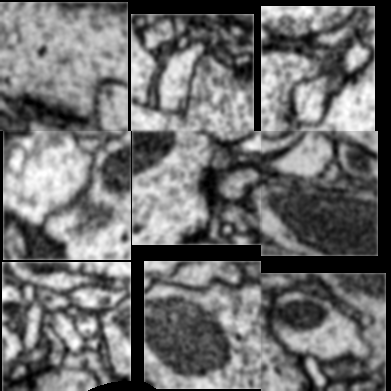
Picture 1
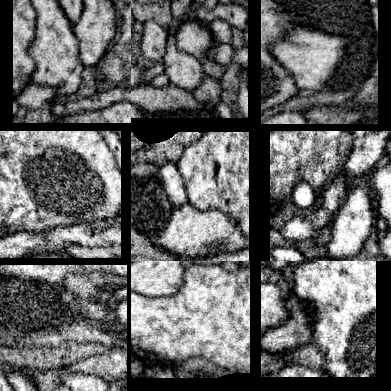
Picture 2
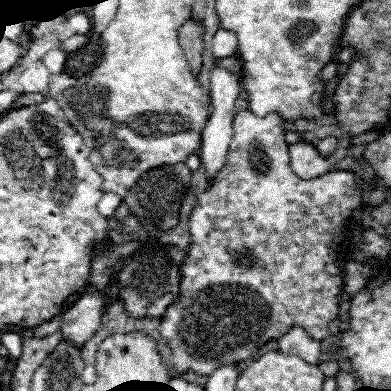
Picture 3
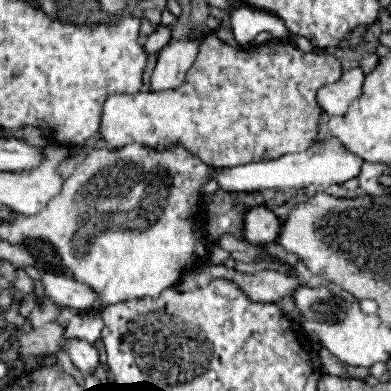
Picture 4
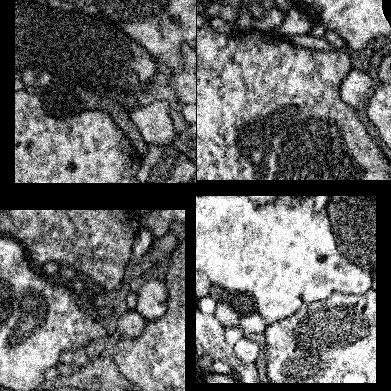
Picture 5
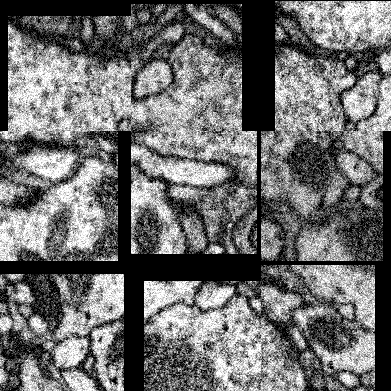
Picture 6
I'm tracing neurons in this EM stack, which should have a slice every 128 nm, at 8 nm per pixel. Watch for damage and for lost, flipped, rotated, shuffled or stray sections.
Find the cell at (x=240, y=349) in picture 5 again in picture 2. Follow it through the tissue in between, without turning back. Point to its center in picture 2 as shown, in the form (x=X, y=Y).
(x=153, y=42)

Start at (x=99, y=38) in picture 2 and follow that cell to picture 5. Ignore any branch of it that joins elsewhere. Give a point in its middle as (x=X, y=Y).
(x=355, y=90)

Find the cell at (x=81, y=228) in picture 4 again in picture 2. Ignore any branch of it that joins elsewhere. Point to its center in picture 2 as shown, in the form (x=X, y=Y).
(x=361, y=323)

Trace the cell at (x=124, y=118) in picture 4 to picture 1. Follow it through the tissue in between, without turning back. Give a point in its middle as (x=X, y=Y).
(x=231, y=115)

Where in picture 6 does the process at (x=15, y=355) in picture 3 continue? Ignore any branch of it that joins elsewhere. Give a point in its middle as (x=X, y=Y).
(x=351, y=380)

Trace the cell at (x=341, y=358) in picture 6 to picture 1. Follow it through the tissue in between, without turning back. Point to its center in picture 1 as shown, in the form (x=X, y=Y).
(x=309, y=326)

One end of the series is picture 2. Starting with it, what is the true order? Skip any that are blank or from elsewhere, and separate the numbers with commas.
2, 1, 4, 6, 3, 5

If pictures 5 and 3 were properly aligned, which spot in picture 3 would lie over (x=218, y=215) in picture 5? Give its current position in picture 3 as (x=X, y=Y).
(x=158, y=40)

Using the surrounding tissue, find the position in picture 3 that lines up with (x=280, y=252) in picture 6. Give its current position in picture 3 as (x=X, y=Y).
(x=144, y=292)

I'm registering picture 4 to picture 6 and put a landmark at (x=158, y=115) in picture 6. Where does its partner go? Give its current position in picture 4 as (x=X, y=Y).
(x=178, y=111)

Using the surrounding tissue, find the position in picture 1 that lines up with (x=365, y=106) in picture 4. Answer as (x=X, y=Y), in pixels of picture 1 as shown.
(x=348, y=109)

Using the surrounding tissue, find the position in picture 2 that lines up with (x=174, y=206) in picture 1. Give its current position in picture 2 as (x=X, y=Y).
(x=331, y=278)

